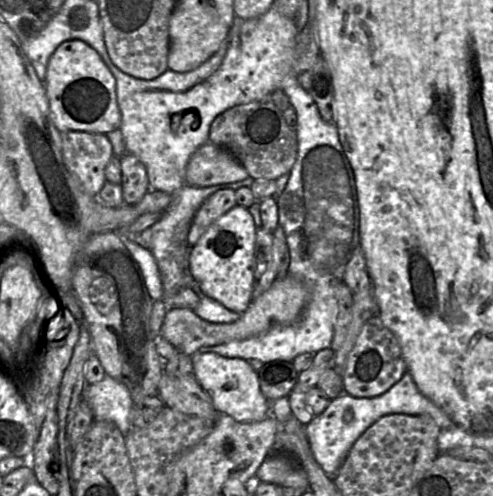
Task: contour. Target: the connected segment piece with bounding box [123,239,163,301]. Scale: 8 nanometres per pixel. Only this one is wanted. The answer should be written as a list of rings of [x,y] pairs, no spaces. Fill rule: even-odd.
[[[123,239],[123,242],[139,265],[152,300],[162,299],[163,287],[160,272],[152,252],[132,240]]]

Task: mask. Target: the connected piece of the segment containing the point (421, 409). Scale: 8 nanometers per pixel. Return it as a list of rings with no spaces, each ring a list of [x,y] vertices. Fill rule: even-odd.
[[[406,371],[395,385],[379,396],[356,398],[342,393],[331,400],[321,414],[314,416],[305,429],[316,461],[328,476],[334,476],[355,442],[379,418],[389,414],[435,417],[433,413],[438,413],[438,410],[451,419],[441,408],[419,391],[411,374]]]

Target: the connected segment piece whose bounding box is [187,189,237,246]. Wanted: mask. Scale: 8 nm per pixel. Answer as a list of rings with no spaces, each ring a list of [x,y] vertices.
[[[220,189],[210,195],[195,212],[188,236],[189,246],[194,246],[209,226],[237,205],[232,189]]]

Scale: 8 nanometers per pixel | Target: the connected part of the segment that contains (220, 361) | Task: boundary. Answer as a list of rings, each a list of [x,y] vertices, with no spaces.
[[[197,352],[191,358],[196,379],[219,413],[227,414],[239,422],[262,421],[271,415],[271,404],[260,389],[258,372],[248,360],[224,357],[213,352]]]

